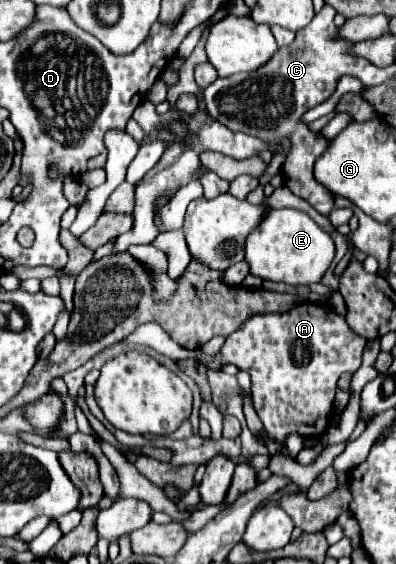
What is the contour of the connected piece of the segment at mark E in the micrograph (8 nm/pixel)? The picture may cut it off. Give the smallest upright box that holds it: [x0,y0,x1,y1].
[245,203,335,285]

